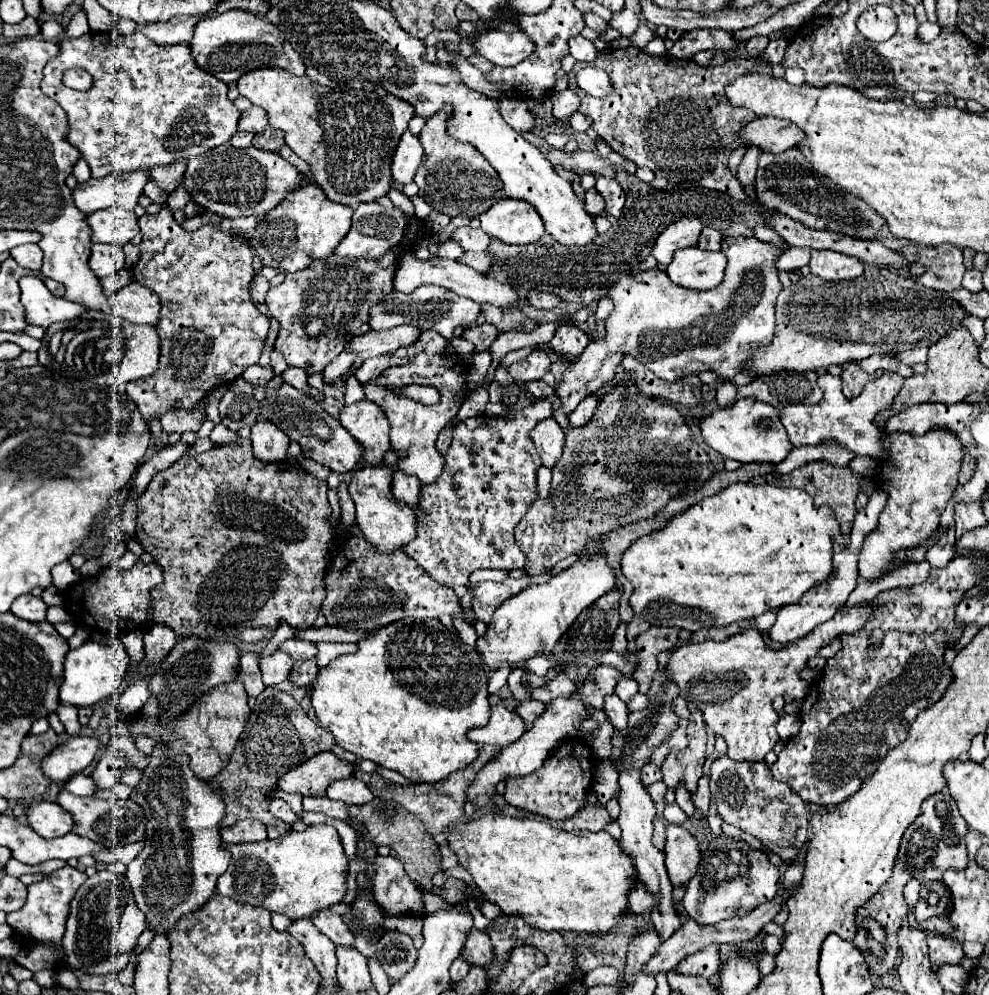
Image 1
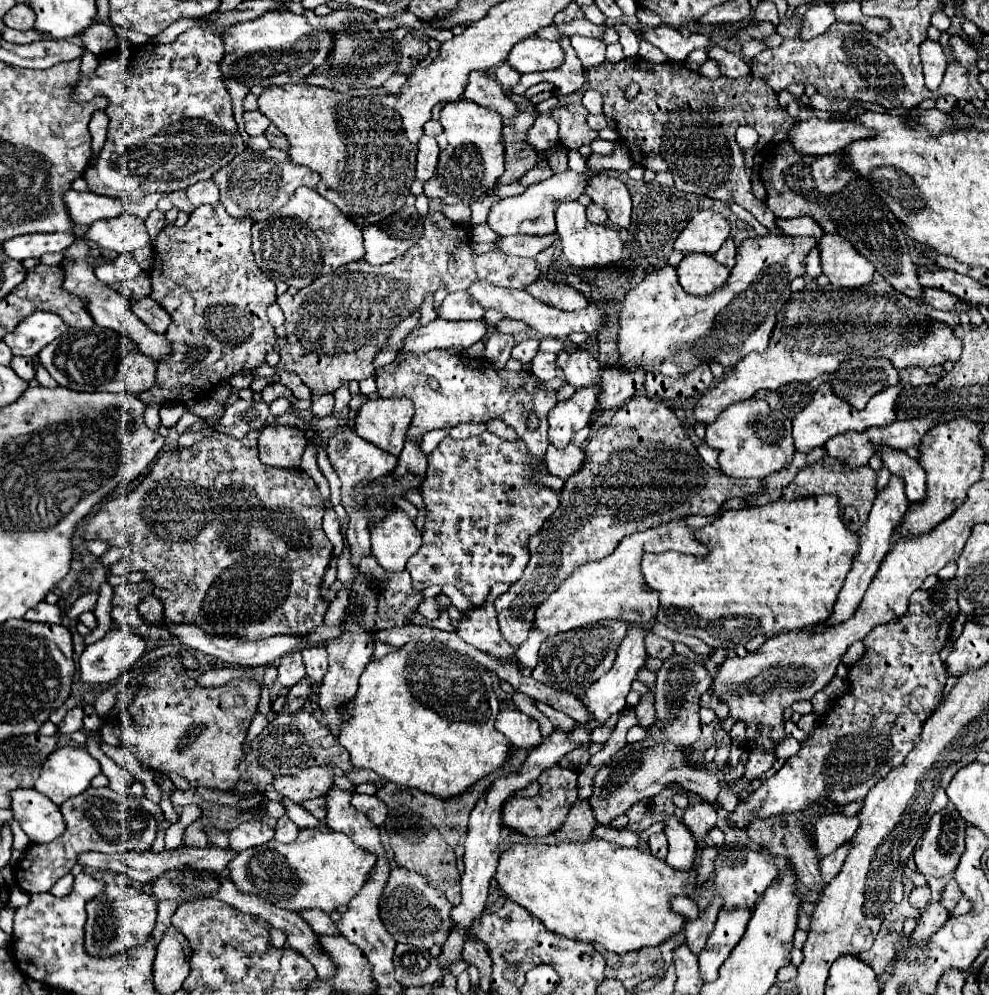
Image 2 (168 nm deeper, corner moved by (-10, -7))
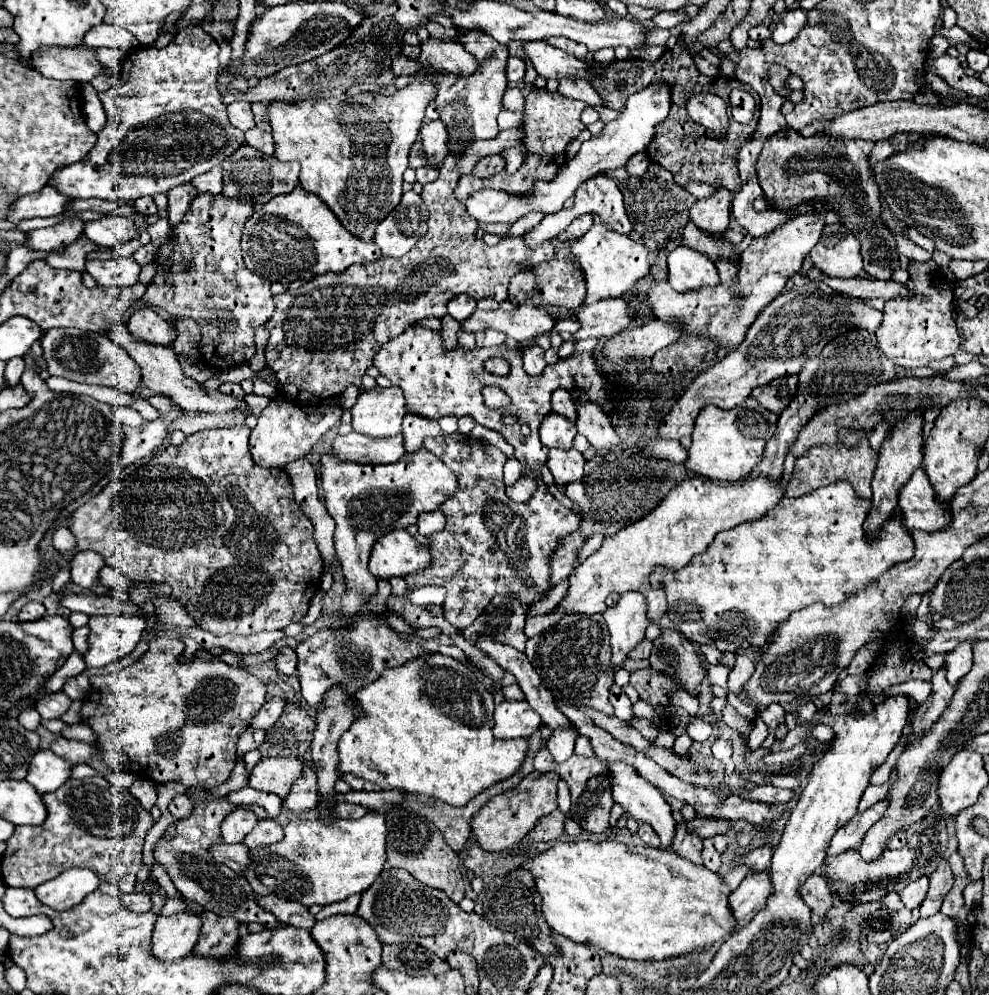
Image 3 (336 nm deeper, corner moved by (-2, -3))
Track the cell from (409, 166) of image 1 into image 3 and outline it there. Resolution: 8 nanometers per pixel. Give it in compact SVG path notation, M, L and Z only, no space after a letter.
M442 119L436 121L428 121L426 125L422 125L422 137L424 137L424 149L428 155L428 167L438 167L444 157L450 153L448 147L448 131Z

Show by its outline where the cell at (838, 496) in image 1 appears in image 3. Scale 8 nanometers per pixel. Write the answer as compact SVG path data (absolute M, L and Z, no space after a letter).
M868 439L858 441L858 445L854 445L854 447L842 445L842 443L840 445L816 445L806 455L796 459L796 467L794 467L792 479L788 483L788 497L802 497L804 493L830 485L832 481L846 479L854 487L854 491L860 499L870 499L872 497L870 483L872 483L872 473L876 469L876 461L878 461L878 453L872 451Z

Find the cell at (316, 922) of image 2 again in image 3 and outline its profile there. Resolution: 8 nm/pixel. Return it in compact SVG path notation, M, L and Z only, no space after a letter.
M256 895L256 901L262 909L276 915L278 921L282 921L284 925L294 925L294 927L310 931L316 923L316 917L310 915L304 905L298 905L294 901L286 901L286 899L274 897L274 895L264 895L264 897Z

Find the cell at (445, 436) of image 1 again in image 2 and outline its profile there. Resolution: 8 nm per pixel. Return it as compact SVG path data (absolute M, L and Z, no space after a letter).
M460 423L450 429L450 437L452 439L470 439L470 437L480 435L484 431L486 431L484 423Z

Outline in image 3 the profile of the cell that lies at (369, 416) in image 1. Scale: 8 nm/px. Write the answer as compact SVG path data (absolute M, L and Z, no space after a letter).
M400 387L362 391L350 409L354 431L368 437L394 437L402 431L406 399Z

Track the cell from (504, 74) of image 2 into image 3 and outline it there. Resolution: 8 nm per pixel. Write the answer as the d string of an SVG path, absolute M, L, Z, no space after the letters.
M510 57L508 59L508 81L520 81L524 77L524 71L526 71L526 65L520 57Z

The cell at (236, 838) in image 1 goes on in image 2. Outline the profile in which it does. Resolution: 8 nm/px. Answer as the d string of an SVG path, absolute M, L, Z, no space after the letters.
M250 821L250 823L242 823L236 829L232 829L228 833L228 839L234 851L244 851L244 849L250 849L250 847L256 847L256 845L262 845L274 839L274 829L268 827L266 823Z

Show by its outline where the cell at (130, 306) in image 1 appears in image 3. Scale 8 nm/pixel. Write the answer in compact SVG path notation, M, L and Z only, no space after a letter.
M152 309L136 311L128 321L128 331L136 341L152 343L152 345L172 345L176 339L176 329L168 325L166 319L162 319Z

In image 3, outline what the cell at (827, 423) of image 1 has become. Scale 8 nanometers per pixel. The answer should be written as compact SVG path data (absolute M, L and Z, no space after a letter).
M916 469L910 481L900 489L898 499L908 529L936 533L946 529L952 521L950 505L946 501L936 501L936 491L922 469Z

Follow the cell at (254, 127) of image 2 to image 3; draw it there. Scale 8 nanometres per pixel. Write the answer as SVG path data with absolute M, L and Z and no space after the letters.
M236 101L236 103L228 105L226 111L228 111L230 123L232 123L234 127L238 127L240 131L248 131L248 129L256 127L256 125L254 125L254 115L252 115L250 103L246 103L246 101Z

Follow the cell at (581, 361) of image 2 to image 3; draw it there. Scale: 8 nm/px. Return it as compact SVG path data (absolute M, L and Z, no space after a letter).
M574 397L574 405L578 409L578 423L576 423L578 433L582 433L596 451L622 447L622 439L616 433L610 417L606 413L602 413L602 409L598 409L598 405L582 403L582 401L578 401L578 397Z

